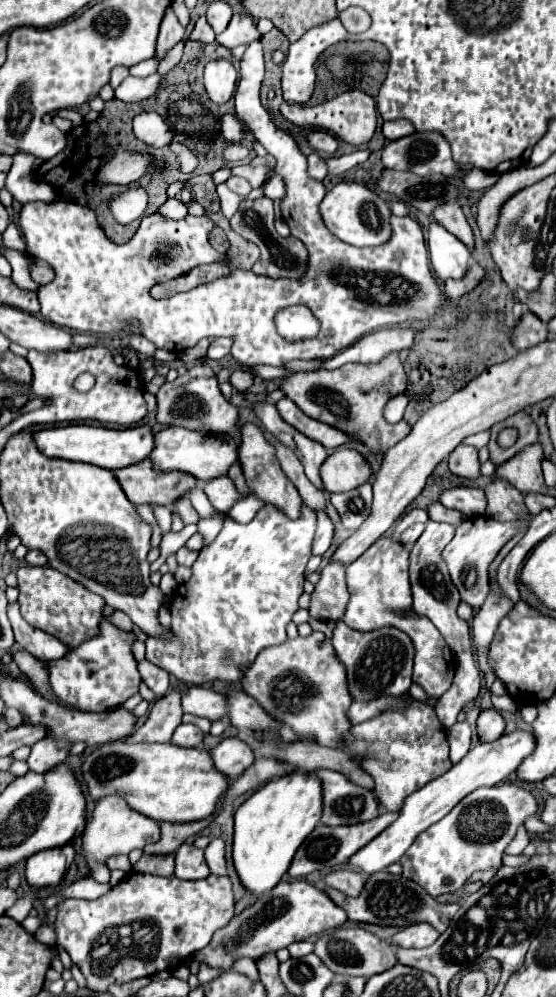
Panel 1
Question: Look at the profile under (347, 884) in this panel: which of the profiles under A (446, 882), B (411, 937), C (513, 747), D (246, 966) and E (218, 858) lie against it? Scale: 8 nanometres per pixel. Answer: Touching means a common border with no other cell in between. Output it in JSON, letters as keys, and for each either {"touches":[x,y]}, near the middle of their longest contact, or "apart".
{"A":"apart","B":"apart","C":{"touches":[356,869]},"D":"apart","E":"apart"}

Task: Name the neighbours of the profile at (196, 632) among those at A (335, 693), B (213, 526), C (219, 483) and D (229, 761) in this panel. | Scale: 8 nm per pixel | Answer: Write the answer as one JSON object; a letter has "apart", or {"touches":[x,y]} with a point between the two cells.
{"A":{"touches":[257,655]},"B":{"touches":[218,532]},"C":{"touches":[210,501]},"D":"apart"}

